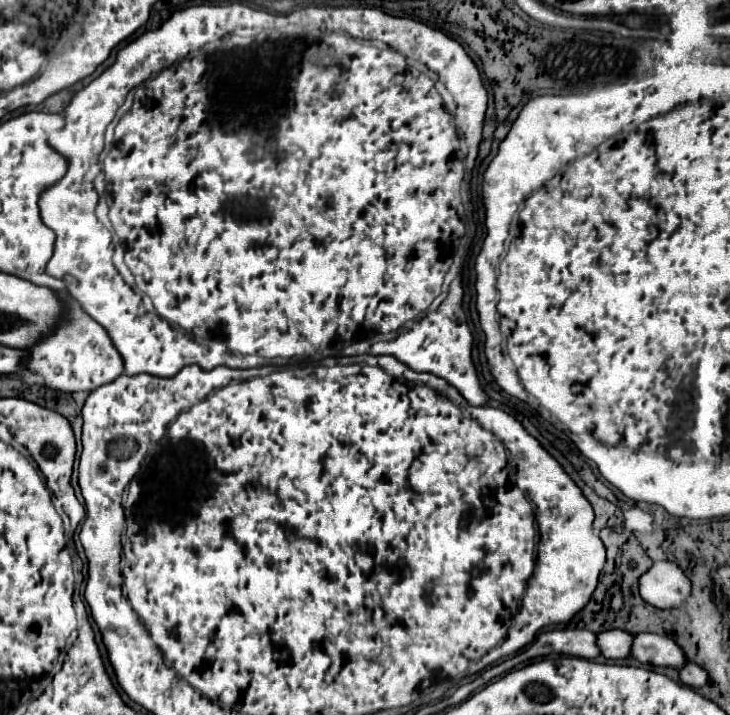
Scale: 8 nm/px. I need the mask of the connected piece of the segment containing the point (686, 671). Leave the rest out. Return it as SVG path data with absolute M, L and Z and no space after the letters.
M693 662L685 664L685 668L681 668L679 676L681 676L681 682L691 686L691 688L701 688L707 684L707 672Z

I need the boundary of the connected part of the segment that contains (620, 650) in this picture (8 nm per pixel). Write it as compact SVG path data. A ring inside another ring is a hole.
M607 630L607 632L599 634L597 644L601 646L601 654L605 658L613 658L613 660L629 658L631 656L633 634L629 634L625 630Z

